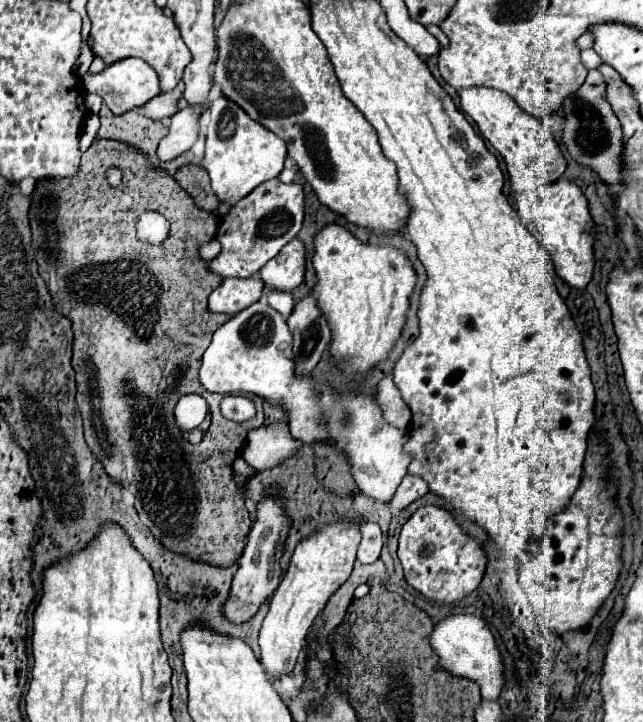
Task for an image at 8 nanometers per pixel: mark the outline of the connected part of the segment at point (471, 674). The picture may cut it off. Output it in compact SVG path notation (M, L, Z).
M450 615L434 625L434 631L430 635L430 645L440 657L438 667L450 671L452 675L462 675L468 679L474 679L482 689L484 701L496 701L502 689L502 661L500 651L494 643L494 637L488 629L488 625L474 615Z

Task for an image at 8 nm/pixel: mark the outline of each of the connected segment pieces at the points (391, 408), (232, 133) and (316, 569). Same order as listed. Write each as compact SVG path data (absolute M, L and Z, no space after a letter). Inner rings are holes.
M392 373L380 381L378 385L378 405L382 409L384 419L398 427L398 429L408 429L408 421L410 421L410 411L406 407L406 403L402 401L396 385L392 383Z
M222 93L210 103L210 123L206 127L206 171L210 173L212 189L222 203L234 205L246 193L250 193L260 183L274 179L284 169L286 159L286 141L278 139L276 133L270 133L258 121L246 117L238 105L226 101Z
M354 523L328 525L308 539L300 541L292 561L270 599L270 611L260 629L260 663L270 681L276 681L294 671L298 653L306 643L306 635L314 619L322 613L330 595L348 579L356 561L358 527Z

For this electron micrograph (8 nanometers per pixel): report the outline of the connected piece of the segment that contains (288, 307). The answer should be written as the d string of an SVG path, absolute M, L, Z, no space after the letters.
M270 293L268 295L268 303L278 311L278 313L282 313L284 317L288 317L290 313L292 313L292 309L294 309L294 301L292 301L292 295L290 293Z

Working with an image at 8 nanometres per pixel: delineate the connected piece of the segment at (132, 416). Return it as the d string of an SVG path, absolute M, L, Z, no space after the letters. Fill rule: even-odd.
M94 139L94 143L84 151L82 155L82 169L76 177L62 177L62 179L42 179L36 181L34 185L34 193L30 195L30 227L32 227L32 249L34 249L34 261L40 267L40 277L46 281L48 291L52 295L54 307L60 315L64 315L66 319L70 319L72 323L72 331L74 331L74 355L72 355L72 367L76 371L76 383L78 383L78 393L76 393L76 403L80 407L82 419L84 419L84 437L86 443L90 447L90 451L98 457L98 461L102 461L106 473L110 473L110 477L118 483L122 483L124 489L128 489L130 493L134 493L136 497L136 511L140 515L140 521L144 525L148 525L148 529L154 533L154 537L168 547L174 553L184 553L188 557L194 559L202 559L210 565L218 565L218 567L230 567L244 551L246 547L246 537L250 531L250 519L248 519L248 511L244 507L244 493L242 487L234 481L234 469L232 463L234 459L242 453L244 441L248 431L252 431L254 427L260 427L264 423L264 413L262 413L262 399L256 397L254 401L258 401L258 415L252 421L246 423L234 423L234 421L226 421L220 415L220 401L222 395L218 393L206 393L206 389L202 389L202 383L198 381L198 365L202 365L202 353L208 349L212 333L230 319L230 315L214 315L208 311L206 303L208 303L208 295L222 283L222 277L208 273L206 269L206 261L202 261L198 257L198 245L202 245L204 241L214 239L216 229L218 229L218 221L216 215L206 213L202 209L196 207L194 199L176 183L176 179L164 171L162 167L152 167L148 161L148 155L124 141L114 141L114 139ZM110 165L118 165L124 171L124 179L122 183L114 189L106 183L106 169ZM146 209L156 209L166 213L166 219L172 223L172 235L170 241L166 241L164 247L152 247L152 245L144 245L138 241L136 237L136 229L134 229L134 221L136 217L146 211ZM188 393L198 393L206 399L208 407L210 407L210 415L212 415L212 425L214 431L206 431L202 437L200 445L192 445L188 439L184 439L180 427L174 421L174 405L182 395Z

